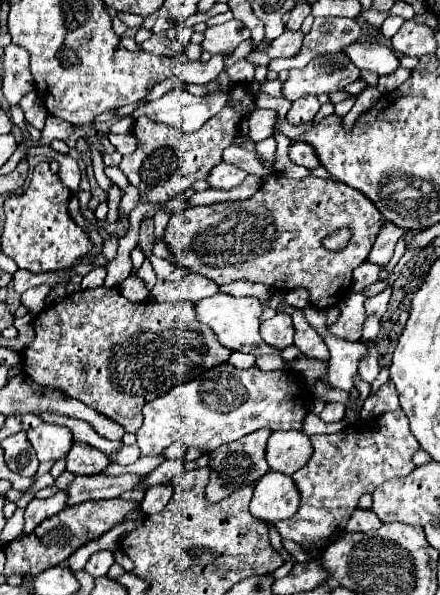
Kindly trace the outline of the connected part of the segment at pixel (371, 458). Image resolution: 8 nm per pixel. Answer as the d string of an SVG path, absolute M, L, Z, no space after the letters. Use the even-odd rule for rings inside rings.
M402 410L384 412L360 424L350 424L336 434L312 436L314 454L304 466L292 474L302 502L290 520L276 522L282 538L290 538L300 546L326 548L338 534L346 530L346 522L358 506L364 492L374 492L380 484L392 478L406 476L414 470L412 456L420 448L408 428Z

